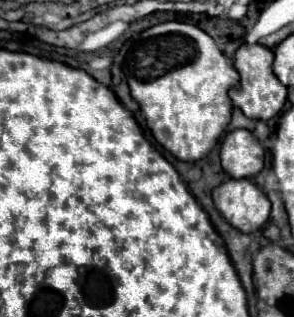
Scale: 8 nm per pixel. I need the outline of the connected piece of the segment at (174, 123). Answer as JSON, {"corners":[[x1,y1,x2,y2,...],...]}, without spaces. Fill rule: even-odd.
{"corners":[[179,21,149,27,133,43,123,73,153,137,177,159,199,161,217,145,231,121,229,89,239,85,239,73,205,31]]}

